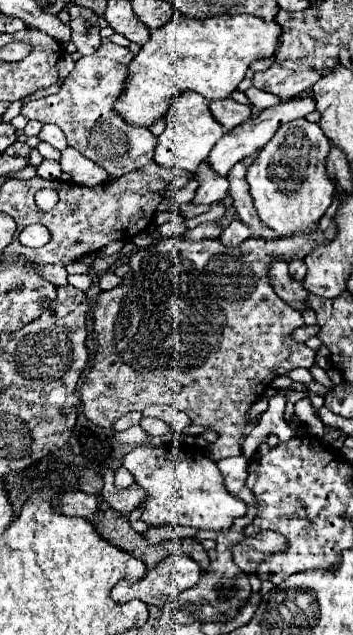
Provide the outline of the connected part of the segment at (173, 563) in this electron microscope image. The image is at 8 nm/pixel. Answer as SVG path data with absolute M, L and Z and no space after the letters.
M173 553L169 557L165 557L157 567L153 567L141 581L137 583L117 583L117 587L113 587L111 591L111 599L115 603L129 603L131 599L139 599L145 605L155 605L155 607L163 607L169 599L177 597L181 591L193 587L197 581L201 579L201 567L187 555L183 553Z

